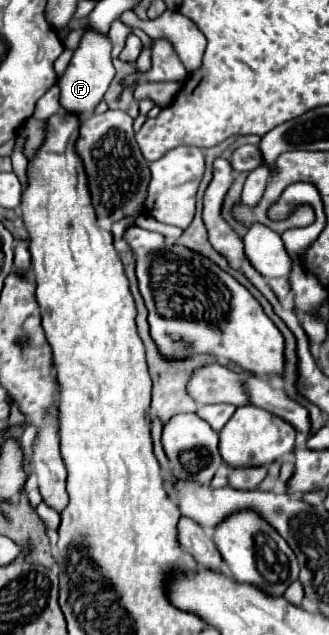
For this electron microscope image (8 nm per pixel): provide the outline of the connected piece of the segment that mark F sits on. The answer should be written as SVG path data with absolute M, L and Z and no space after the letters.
M90 28L84 32L84 36L80 40L80 46L74 52L72 62L68 64L66 72L58 80L62 110L66 110L70 114L76 114L76 116L82 116L86 112L92 112L100 104L104 92L108 90L108 86L114 78L114 66L112 66L110 50L112 48L110 48L108 36L92 32Z

